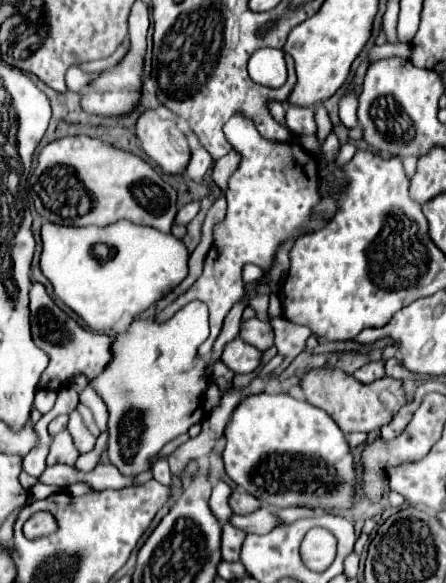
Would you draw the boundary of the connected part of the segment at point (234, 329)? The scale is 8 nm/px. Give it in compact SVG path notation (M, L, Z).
M238 304L230 310L230 314L226 316L224 320L224 326L222 326L222 332L220 336L216 338L216 346L214 346L214 352L208 360L208 368L214 364L214 362L220 362L220 354L224 352L224 346L232 340L232 338L238 338L238 332L240 332L240 322L242 322L242 310L244 310L244 304Z

